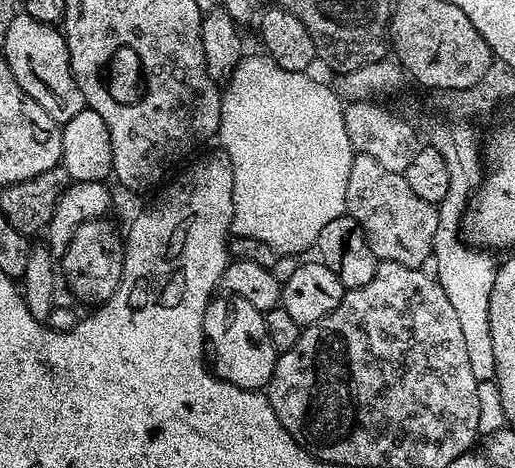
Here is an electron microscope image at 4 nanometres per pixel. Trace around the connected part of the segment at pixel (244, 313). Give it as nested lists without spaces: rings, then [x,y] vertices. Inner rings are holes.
[[[226,296],[211,299],[202,316],[202,334],[205,343],[214,351],[212,371],[219,380],[227,380],[232,386],[265,389],[270,383],[279,353],[274,351],[272,338],[268,338],[266,318],[256,306],[244,302],[244,298]]]

